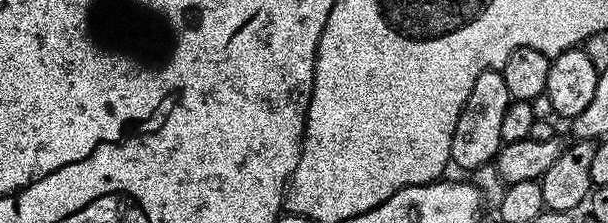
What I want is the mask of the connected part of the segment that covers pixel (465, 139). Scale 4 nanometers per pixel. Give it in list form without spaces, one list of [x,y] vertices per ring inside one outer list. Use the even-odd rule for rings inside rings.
[[[501,70],[482,73],[478,81],[474,81],[474,89],[470,89],[470,97],[466,97],[458,125],[454,125],[454,141],[450,141],[453,164],[457,163],[466,173],[472,173],[495,160],[502,146],[502,120],[511,102],[513,99],[506,89]]]

